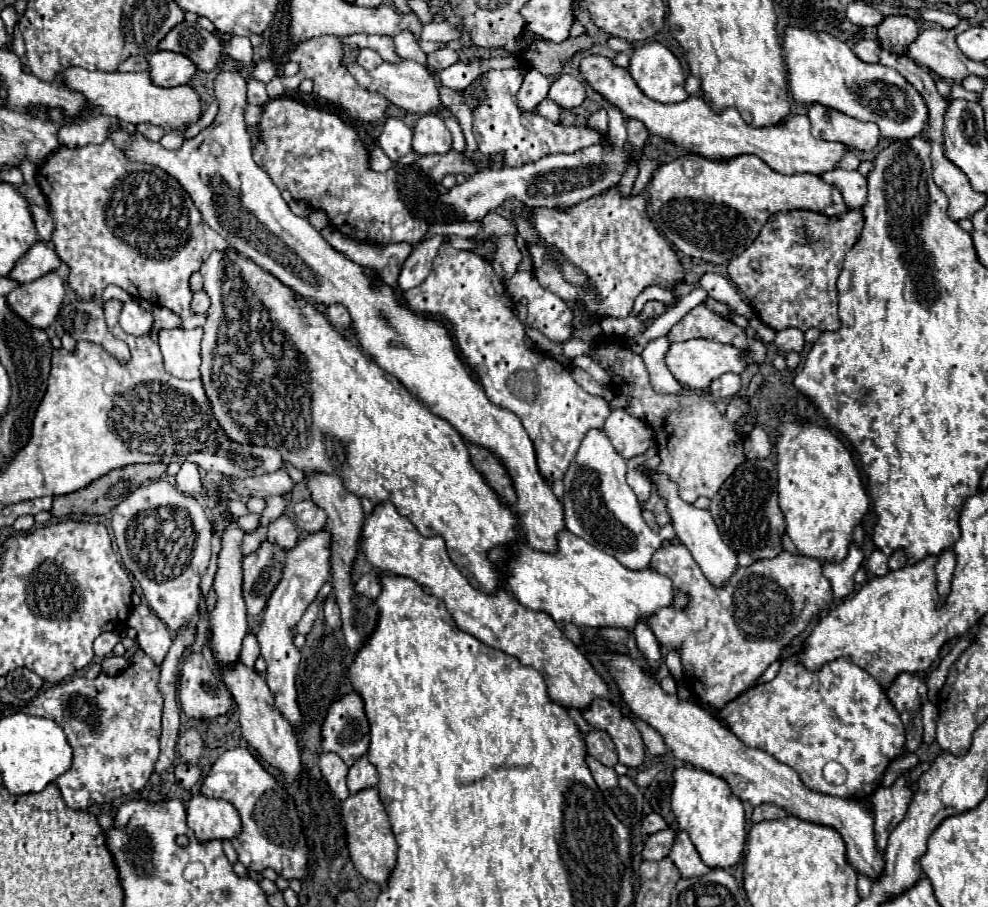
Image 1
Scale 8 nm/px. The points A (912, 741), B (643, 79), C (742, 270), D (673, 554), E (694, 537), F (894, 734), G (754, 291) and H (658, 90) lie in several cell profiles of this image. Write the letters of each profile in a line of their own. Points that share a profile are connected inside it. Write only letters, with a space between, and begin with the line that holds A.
A
B H
C G
D
E
F

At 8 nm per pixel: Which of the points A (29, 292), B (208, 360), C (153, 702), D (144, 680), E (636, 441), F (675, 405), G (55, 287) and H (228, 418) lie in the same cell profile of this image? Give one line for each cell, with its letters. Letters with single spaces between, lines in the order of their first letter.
A G
B H
C D
E
F

